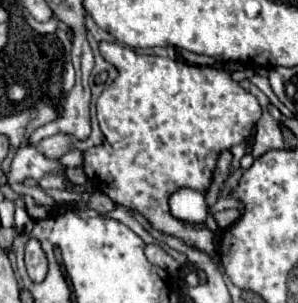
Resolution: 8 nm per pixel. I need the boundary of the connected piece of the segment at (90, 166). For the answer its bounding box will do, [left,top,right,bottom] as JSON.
[83,42,261,264]

